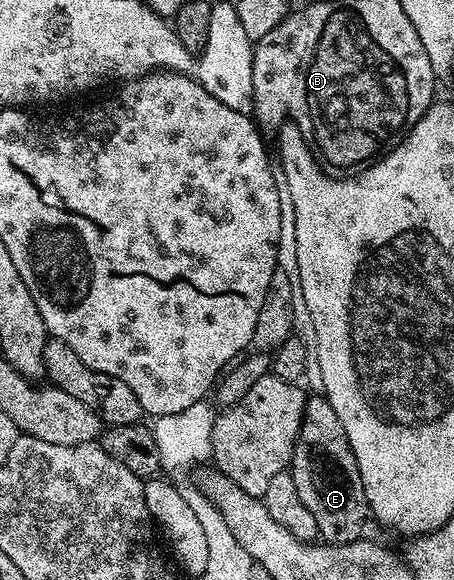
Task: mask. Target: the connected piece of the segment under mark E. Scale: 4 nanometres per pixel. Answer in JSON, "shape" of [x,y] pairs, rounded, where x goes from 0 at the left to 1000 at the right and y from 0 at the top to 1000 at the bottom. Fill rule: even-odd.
{"shape":[[[711,683],[674,684],[641,816],[650,848],[659,848],[659,862],[676,874],[676,883],[694,890],[700,922],[718,936],[782,934],[797,926],[813,871],[791,821],[791,800],[782,800],[782,779],[773,779],[764,745],[756,745],[738,703],[729,703]]]}

